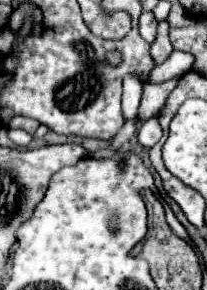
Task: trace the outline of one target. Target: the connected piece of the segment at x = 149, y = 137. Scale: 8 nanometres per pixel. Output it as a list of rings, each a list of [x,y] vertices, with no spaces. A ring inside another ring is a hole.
[[[154,118],[142,122],[140,132],[138,132],[138,142],[140,142],[144,148],[152,148],[160,138],[162,138],[162,128],[158,126],[158,122],[156,122]]]

